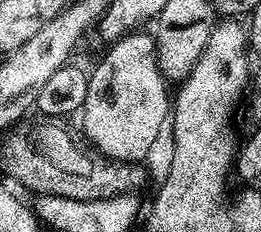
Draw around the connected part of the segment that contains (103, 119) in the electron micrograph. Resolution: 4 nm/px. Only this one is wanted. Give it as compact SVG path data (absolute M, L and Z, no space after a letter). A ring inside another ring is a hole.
M137 31L121 37L111 46L112 49L96 65L96 70L88 73L88 90L86 103L82 110L84 117L84 133L93 141L95 148L109 159L117 159L129 163L140 163L140 160L151 151L160 137L160 128L164 120L170 117L169 82L161 69L156 54L156 38L151 32Z

